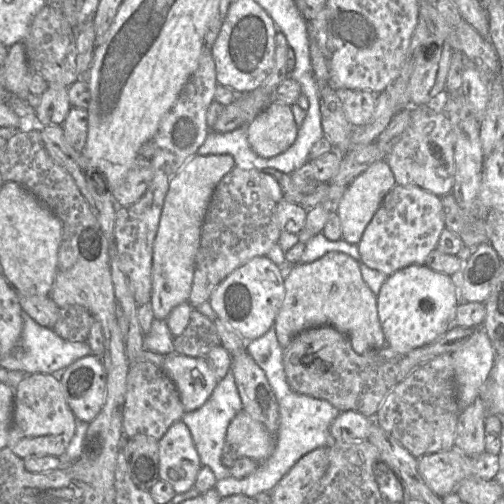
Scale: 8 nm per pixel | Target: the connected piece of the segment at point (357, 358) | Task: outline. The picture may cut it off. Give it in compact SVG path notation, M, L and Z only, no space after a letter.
M454 325L432 343L407 353L395 352L385 345L376 351L357 354L349 338L335 328L312 327L296 335L284 349L286 380L294 392L326 400L340 412L355 411L375 417L385 397L413 370L441 354L452 354L470 339L475 329Z

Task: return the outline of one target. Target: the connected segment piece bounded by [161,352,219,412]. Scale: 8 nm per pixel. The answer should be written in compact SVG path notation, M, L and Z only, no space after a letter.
M173 352L165 355L161 368L176 385L185 412L200 408L219 381L203 358Z

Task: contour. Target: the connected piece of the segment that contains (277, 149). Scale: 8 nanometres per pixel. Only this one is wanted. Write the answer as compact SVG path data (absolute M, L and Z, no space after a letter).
M271 103L246 125L251 148L264 158L285 152L295 142L298 129L291 106L284 103Z

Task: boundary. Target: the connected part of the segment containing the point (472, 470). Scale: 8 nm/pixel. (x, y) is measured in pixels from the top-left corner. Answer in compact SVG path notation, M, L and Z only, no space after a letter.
M457 446L418 458L420 475L440 498L456 493L457 487L468 477L495 479L499 468L498 455L487 451L478 455L468 455Z

